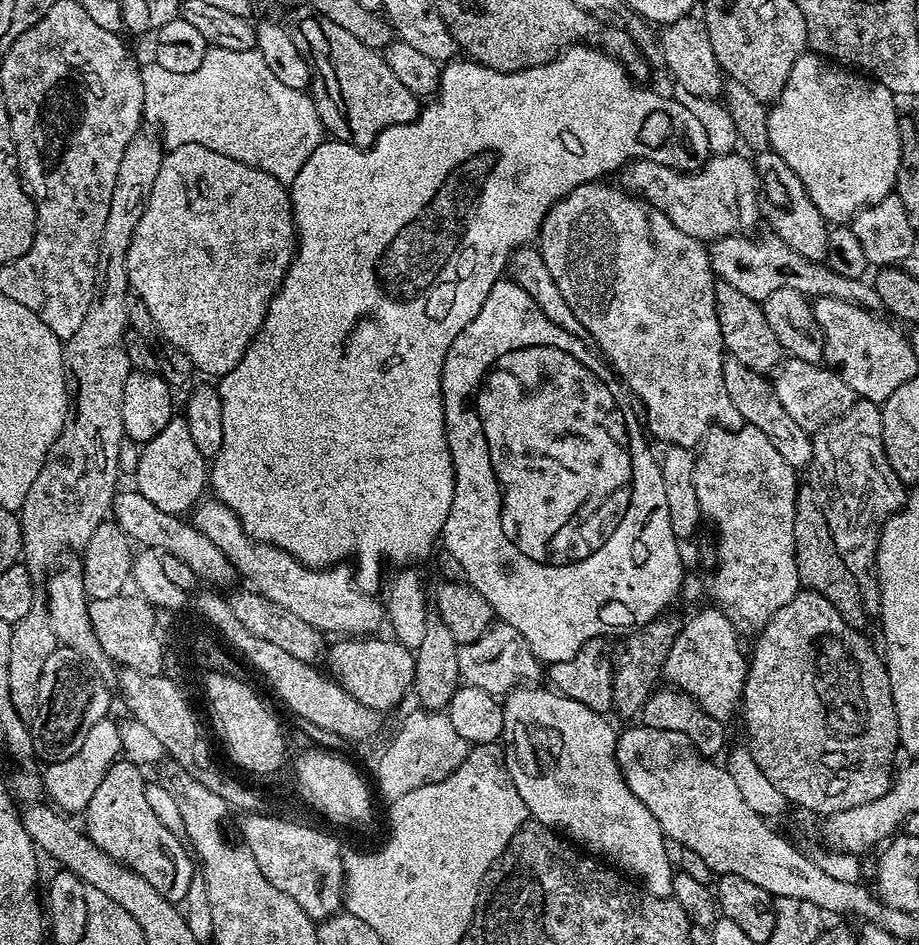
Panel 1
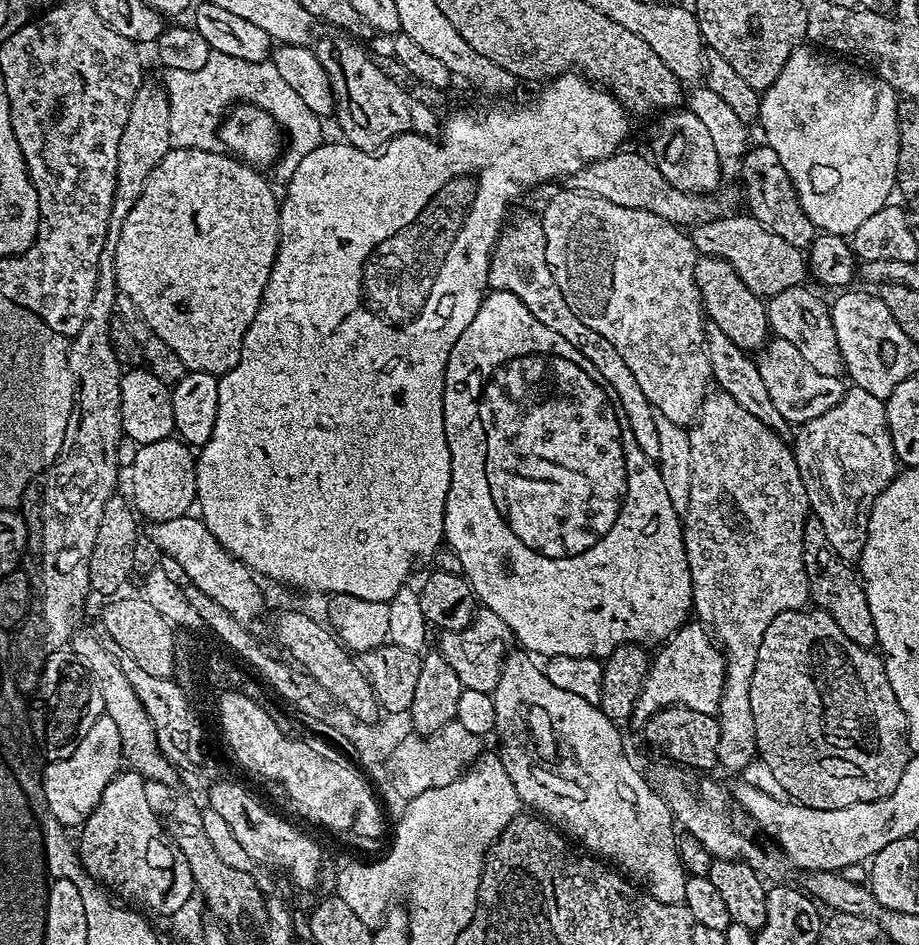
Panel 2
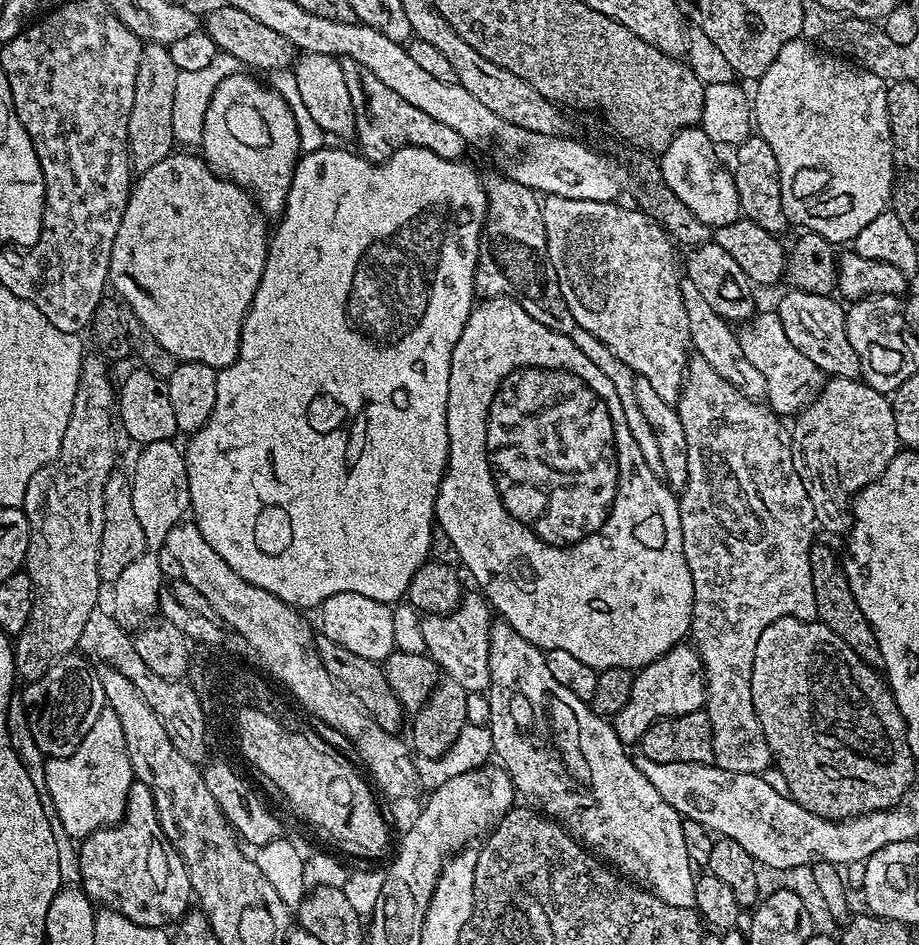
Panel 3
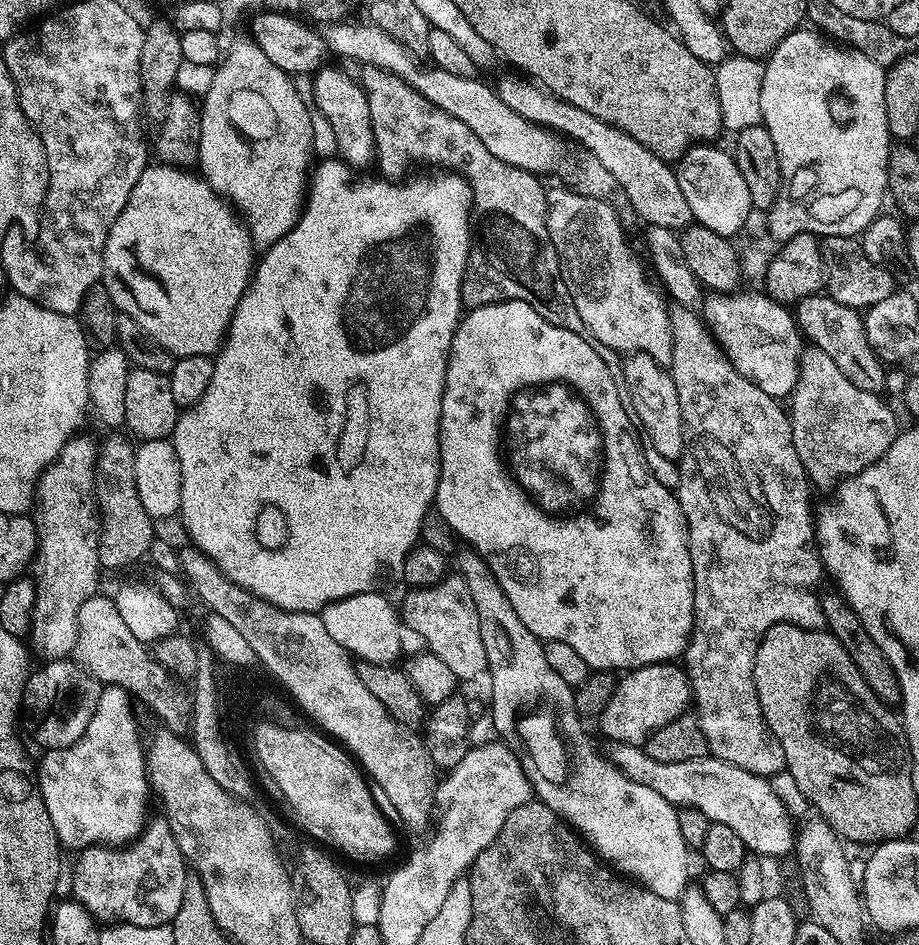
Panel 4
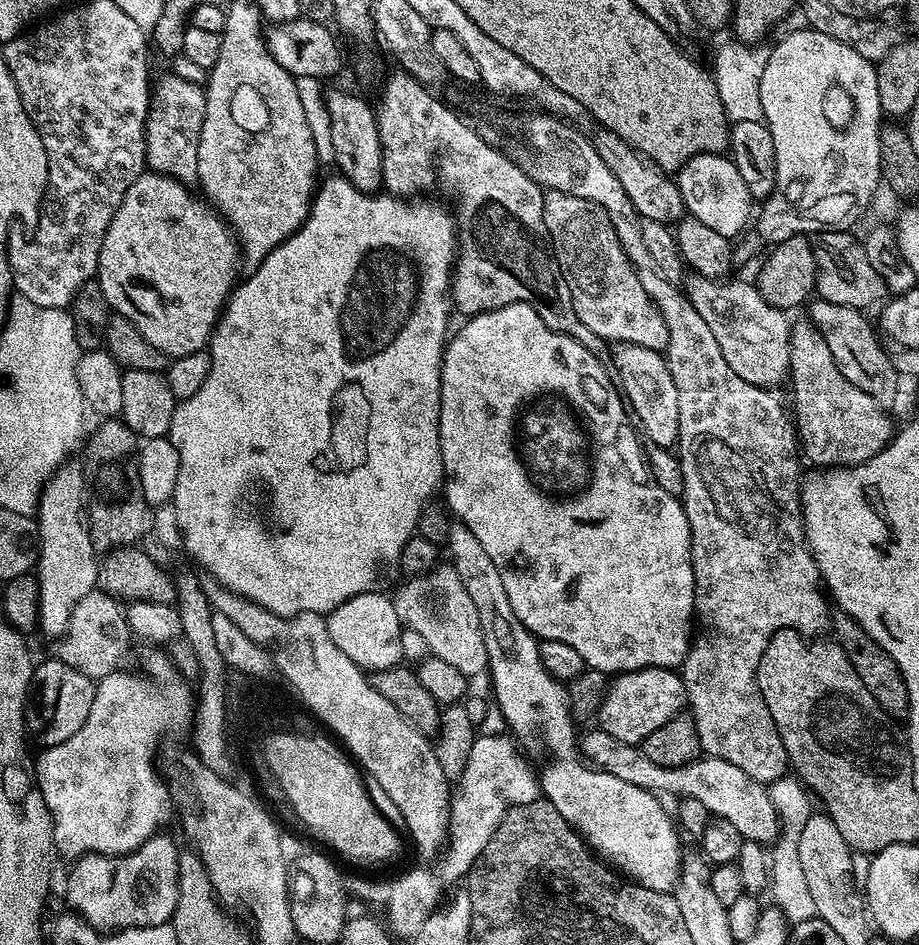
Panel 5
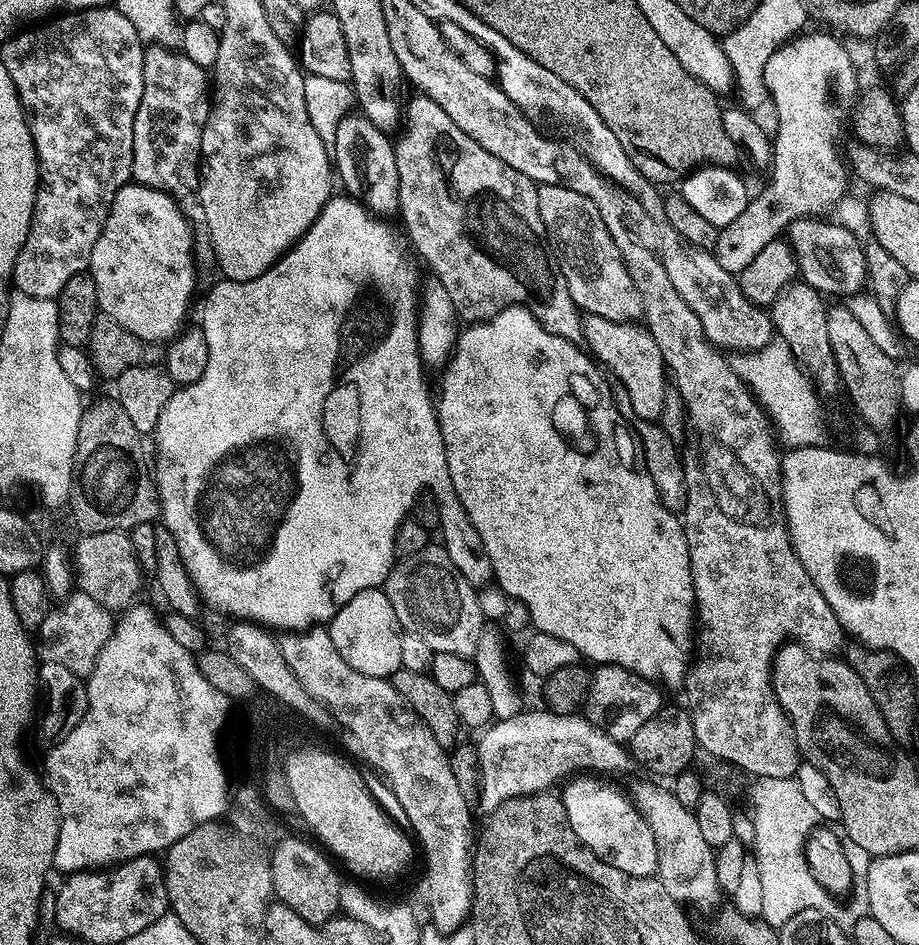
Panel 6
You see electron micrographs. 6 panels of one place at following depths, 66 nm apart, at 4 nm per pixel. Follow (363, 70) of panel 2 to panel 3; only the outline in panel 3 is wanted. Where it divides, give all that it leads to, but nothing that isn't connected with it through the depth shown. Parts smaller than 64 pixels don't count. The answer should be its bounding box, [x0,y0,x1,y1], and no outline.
[356,75,466,162]

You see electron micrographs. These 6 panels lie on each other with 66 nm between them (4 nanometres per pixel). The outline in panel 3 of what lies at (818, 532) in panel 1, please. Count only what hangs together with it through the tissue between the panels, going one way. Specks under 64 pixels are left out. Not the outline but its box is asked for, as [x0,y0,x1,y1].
[810,543,884,669]

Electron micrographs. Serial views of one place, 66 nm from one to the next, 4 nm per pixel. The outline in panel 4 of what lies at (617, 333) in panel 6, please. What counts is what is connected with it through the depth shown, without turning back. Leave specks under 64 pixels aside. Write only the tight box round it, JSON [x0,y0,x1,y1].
[623,354,684,461]

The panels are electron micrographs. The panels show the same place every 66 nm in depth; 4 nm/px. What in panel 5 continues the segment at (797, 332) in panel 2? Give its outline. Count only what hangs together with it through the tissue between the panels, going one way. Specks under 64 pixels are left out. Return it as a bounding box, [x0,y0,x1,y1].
[810,298,898,406]

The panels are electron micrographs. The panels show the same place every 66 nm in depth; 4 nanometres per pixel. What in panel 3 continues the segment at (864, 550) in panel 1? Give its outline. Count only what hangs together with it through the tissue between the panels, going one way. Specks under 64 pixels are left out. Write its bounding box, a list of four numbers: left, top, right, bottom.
[790,376,902,533]

